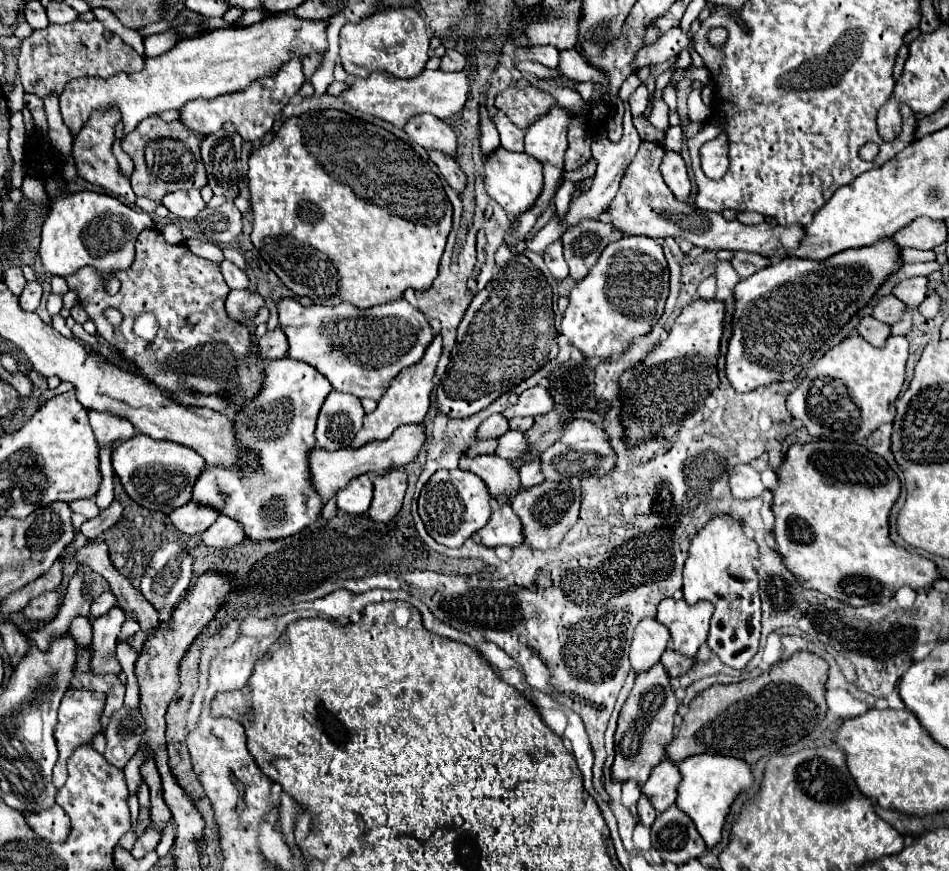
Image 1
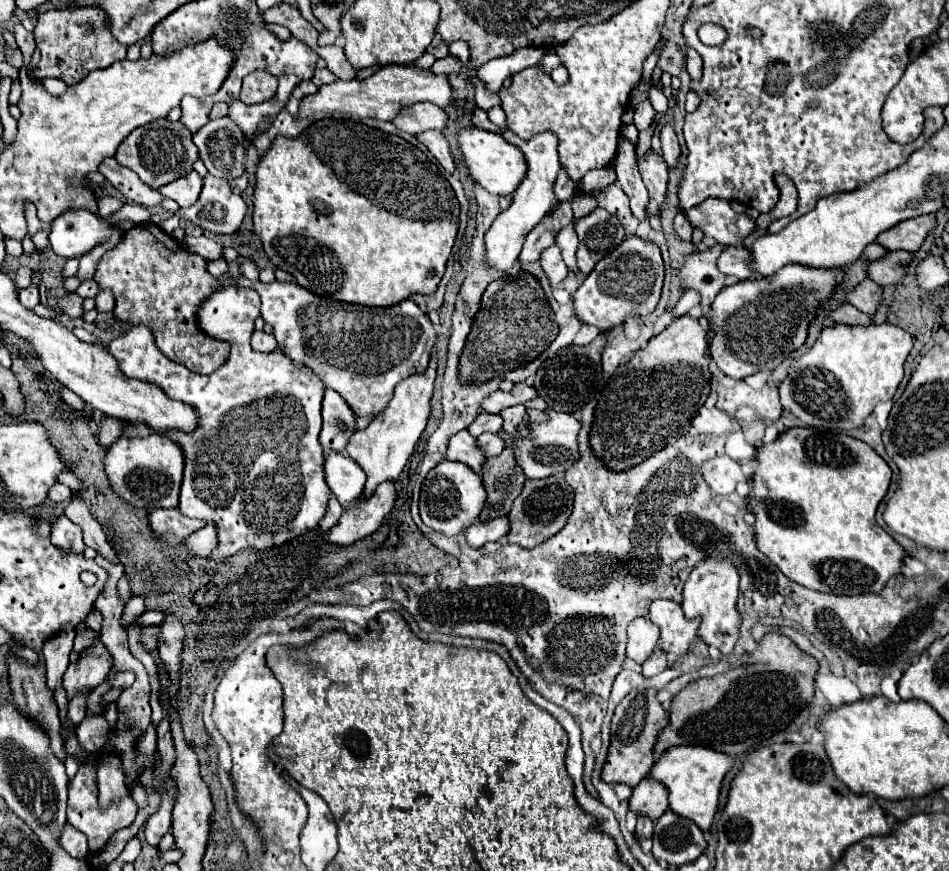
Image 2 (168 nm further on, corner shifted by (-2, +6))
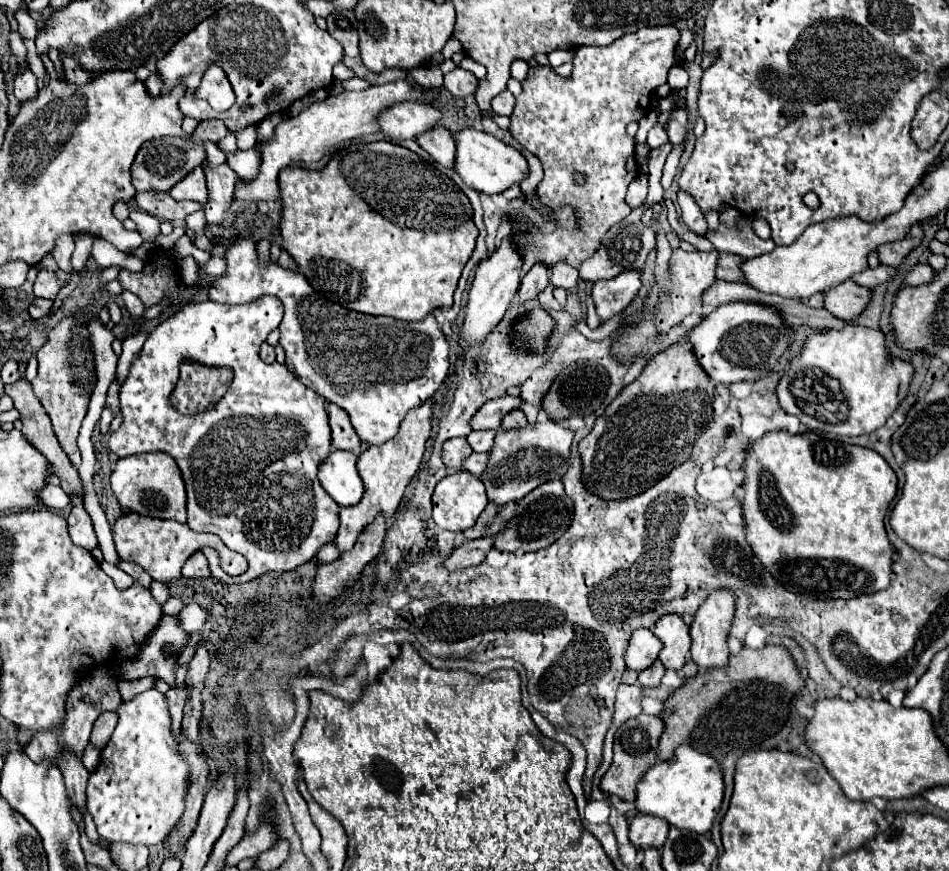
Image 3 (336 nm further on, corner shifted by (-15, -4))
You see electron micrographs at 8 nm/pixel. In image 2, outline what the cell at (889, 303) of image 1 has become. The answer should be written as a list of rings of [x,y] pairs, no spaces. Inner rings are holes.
[[[866,279],[864,283],[860,283],[848,297],[848,301],[860,309],[862,313],[874,315],[876,309],[882,303],[882,287],[878,283],[874,283],[872,279]]]

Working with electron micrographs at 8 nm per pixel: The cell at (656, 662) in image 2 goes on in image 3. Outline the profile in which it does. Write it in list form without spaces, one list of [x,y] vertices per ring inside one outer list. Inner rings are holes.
[[[655,661],[651,667],[639,671],[639,679],[637,679],[637,681],[639,681],[639,685],[643,685],[643,687],[657,687],[663,675],[665,675],[663,665],[661,665],[659,661]]]

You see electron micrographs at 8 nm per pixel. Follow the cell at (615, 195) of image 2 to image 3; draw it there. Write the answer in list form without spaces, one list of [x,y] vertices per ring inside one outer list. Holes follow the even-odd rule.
[[[643,173],[643,175],[639,175],[631,185],[629,185],[629,189],[627,189],[627,205],[631,207],[631,209],[635,209],[635,207],[639,207],[639,205],[643,205],[643,201],[645,201],[645,195],[647,195],[647,175]]]

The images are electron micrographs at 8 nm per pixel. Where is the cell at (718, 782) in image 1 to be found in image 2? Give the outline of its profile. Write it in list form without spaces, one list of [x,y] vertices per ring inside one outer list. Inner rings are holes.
[[[674,747],[668,749],[652,767],[650,777],[656,777],[668,787],[668,799],[670,809],[682,817],[692,819],[702,831],[708,831],[712,827],[714,815],[718,811],[718,799],[720,789],[726,773],[734,767],[734,757],[726,753],[718,753],[706,747]]]

